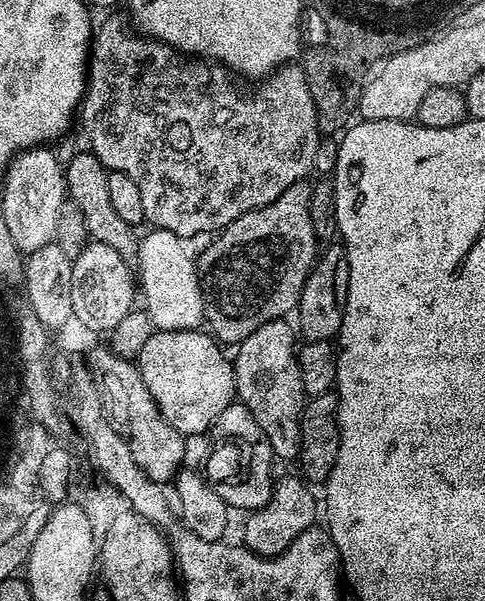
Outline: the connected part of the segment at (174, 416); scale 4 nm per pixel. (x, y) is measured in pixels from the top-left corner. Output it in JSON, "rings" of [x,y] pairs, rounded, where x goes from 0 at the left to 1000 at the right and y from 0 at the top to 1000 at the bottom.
{"rings":[[[392,547],[365,552],[315,551],[309,562],[301,562],[301,576],[293,576],[285,594],[285,611],[293,622],[293,636],[301,639],[301,649],[318,662],[326,682],[367,715],[373,725],[394,729],[412,725],[435,714],[437,704],[466,682],[470,672],[480,671],[487,659],[485,622],[480,601],[462,594],[464,581],[427,551]]]}

